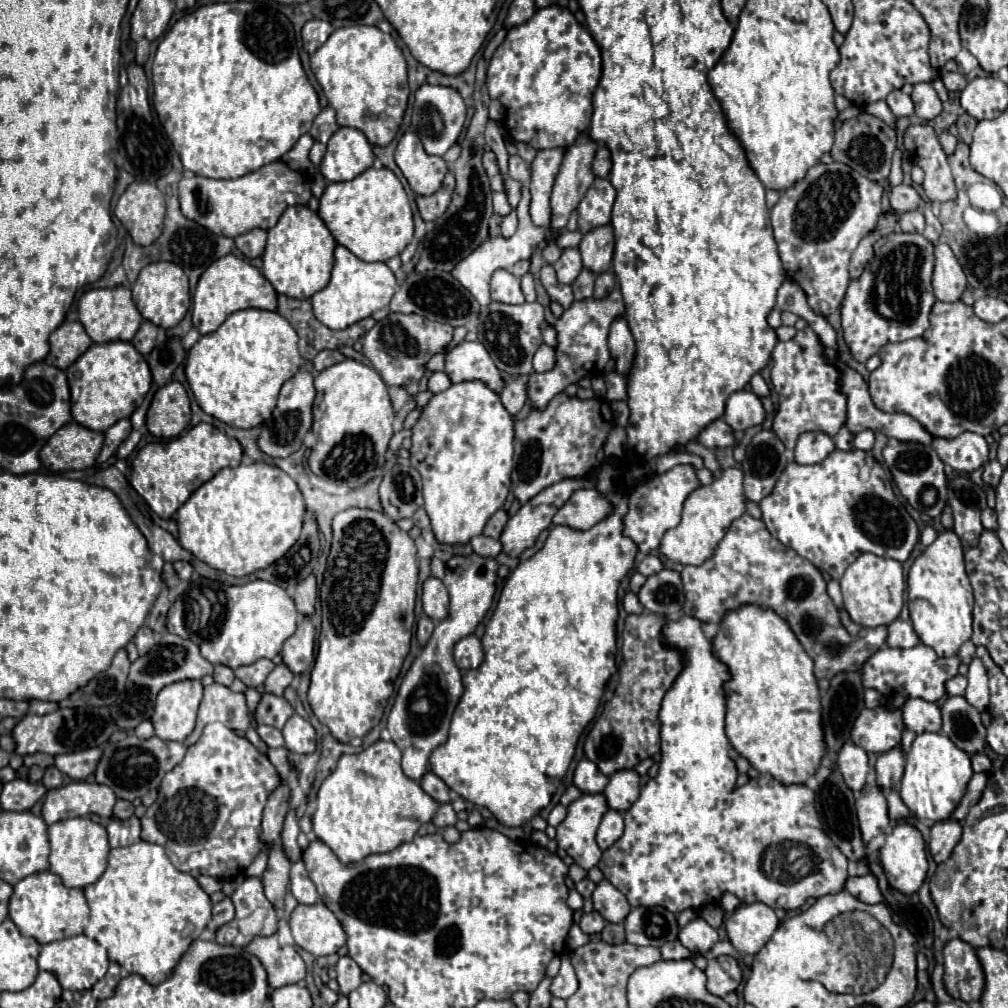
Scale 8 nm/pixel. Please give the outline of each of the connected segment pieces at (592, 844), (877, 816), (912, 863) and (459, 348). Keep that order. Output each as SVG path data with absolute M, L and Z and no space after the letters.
M584 793L568 805L566 819L556 827L556 841L580 867L586 871L600 861L600 847L596 845L596 829L608 811L602 793Z
M866 787L860 791L856 799L858 823L862 841L868 845L876 835L884 833L890 825L888 811L886 811L886 797L878 787Z
M898 823L880 849L880 863L884 863L882 869L894 889L906 895L916 893L928 873L922 833L908 823Z
M462 341L446 353L444 373L452 383L464 381L482 381L494 393L500 393L506 385L502 373L492 363L492 357L478 341Z

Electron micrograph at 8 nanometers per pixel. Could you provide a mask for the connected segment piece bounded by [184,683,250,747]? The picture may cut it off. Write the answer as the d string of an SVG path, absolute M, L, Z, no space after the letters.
M220 683L208 685L204 689L204 699L200 703L196 727L186 737L184 745L186 747L194 745L200 739L202 729L216 719L222 719L222 723L234 731L246 731L250 727L250 713L246 707L244 693L232 693L228 687Z

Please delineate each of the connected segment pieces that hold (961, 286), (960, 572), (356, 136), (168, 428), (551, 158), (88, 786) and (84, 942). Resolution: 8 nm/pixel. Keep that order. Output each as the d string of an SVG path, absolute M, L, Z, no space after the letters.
M948 245L936 247L936 267L932 275L932 287L936 299L946 303L960 301L964 289L968 287L966 275Z
M946 529L920 557L916 557L908 573L908 609L912 611L910 619L912 619L912 625L916 627L916 633L920 635L920 641L932 647L940 657L956 655L960 645L972 637L972 603L974 599L972 599L972 587L964 569L962 543L952 529Z
M340 127L328 141L328 151L320 163L320 173L328 183L350 181L374 163L372 145L362 131Z
M178 381L160 387L150 403L146 425L158 439L178 437L190 423L190 401L186 389Z
M554 147L538 151L536 159L532 161L532 179L528 183L532 193L530 215L536 227L546 227L550 223L550 193L558 173L558 167L564 159L566 149Z
M72 781L46 793L42 805L42 819L46 825L68 817L84 817L90 813L102 819L110 819L114 803L116 795L112 795L110 787L86 781Z
M76 935L76 937L42 945L42 951L38 955L38 967L44 971L50 971L58 979L62 989L84 991L84 989L92 989L92 985L106 975L108 957L104 947L100 947L94 939L88 939L86 935Z

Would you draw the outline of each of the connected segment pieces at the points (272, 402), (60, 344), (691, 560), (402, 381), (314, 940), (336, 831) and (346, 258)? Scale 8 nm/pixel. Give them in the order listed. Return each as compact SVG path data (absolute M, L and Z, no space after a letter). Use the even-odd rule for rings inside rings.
M244 309L232 313L214 333L202 335L198 343L190 349L188 359L184 363L186 379L194 393L196 403L218 421L238 427L238 429L252 429L262 425L268 415L276 409L280 387L300 371L304 359L298 353L298 335L292 331L290 323L278 315L276 311L262 311L262 309Z
M64 321L50 335L50 353L46 357L54 367L66 369L70 367L88 347L92 345L88 333L84 331L80 321Z
M738 467L722 471L722 477L718 477L710 485L698 487L684 503L682 521L678 527L666 531L660 543L660 553L666 555L674 563L682 565L702 565L708 561L714 553L722 537L726 535L730 523L746 513L744 507L744 489L742 489L742 471Z
M390 313L386 319L378 321L370 333L366 333L366 337L362 339L362 353L388 387L402 387L422 379L422 375L426 373L426 363L436 353L442 353L452 341L452 331L452 325L430 321L422 315ZM370 335L374 335L374 339Z
M324 903L298 905L292 911L288 925L296 945L316 957L336 953L346 943L342 925Z
M376 741L356 755L340 755L336 771L324 779L318 791L316 813L312 825L316 837L326 843L342 863L356 863L374 853L388 853L402 843L412 841L418 827L428 823L438 809L438 803L426 795L420 783L408 779L400 767L400 749L392 741Z
M338 245L334 249L334 269L331 272L330 283L312 295L310 303L314 307L314 315L328 329L344 329L350 327L378 309L384 309L396 291L394 273L386 267L386 263L366 263L352 255L346 247Z

